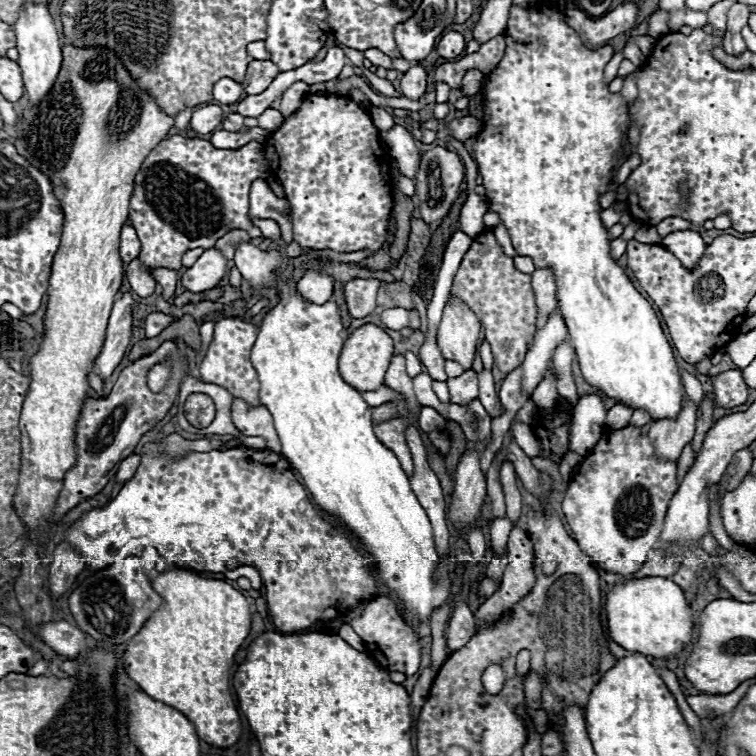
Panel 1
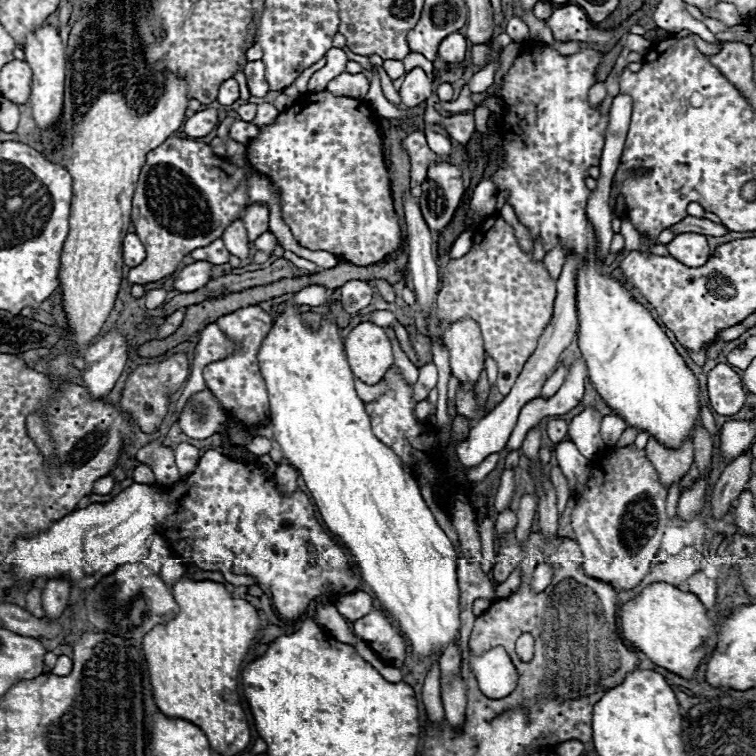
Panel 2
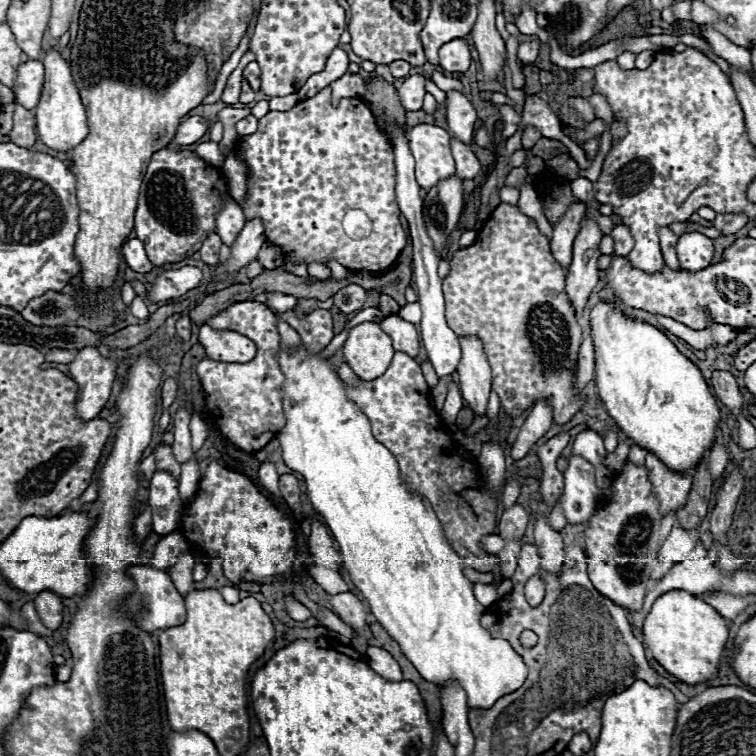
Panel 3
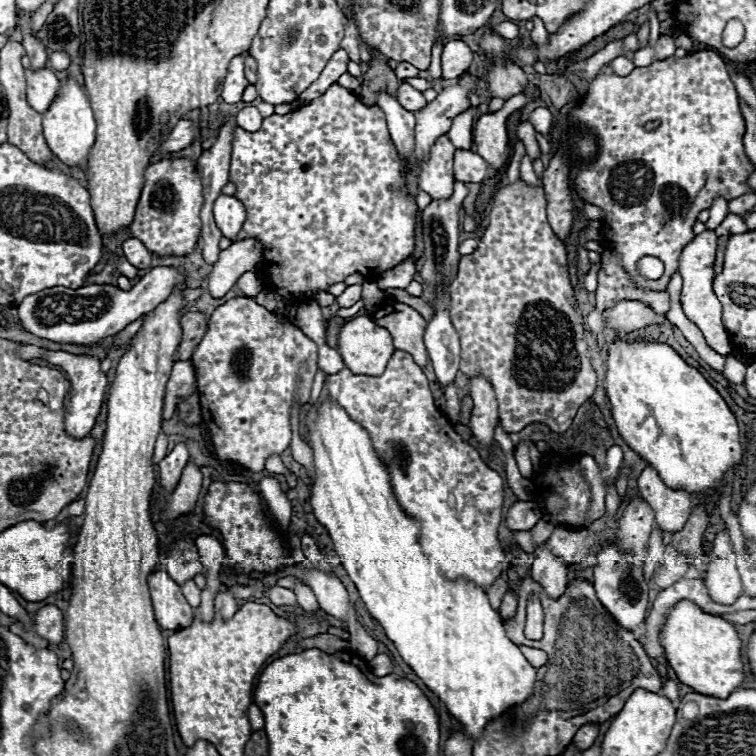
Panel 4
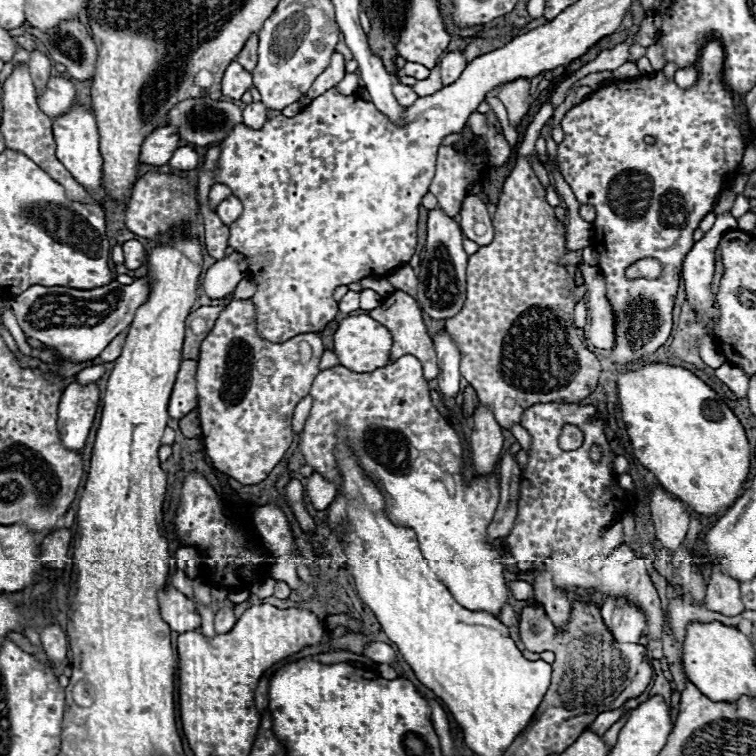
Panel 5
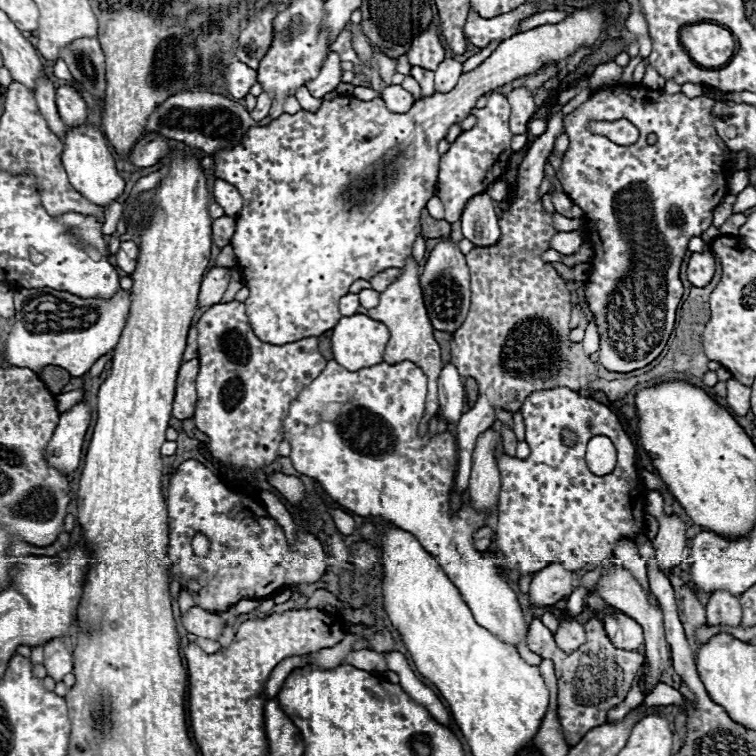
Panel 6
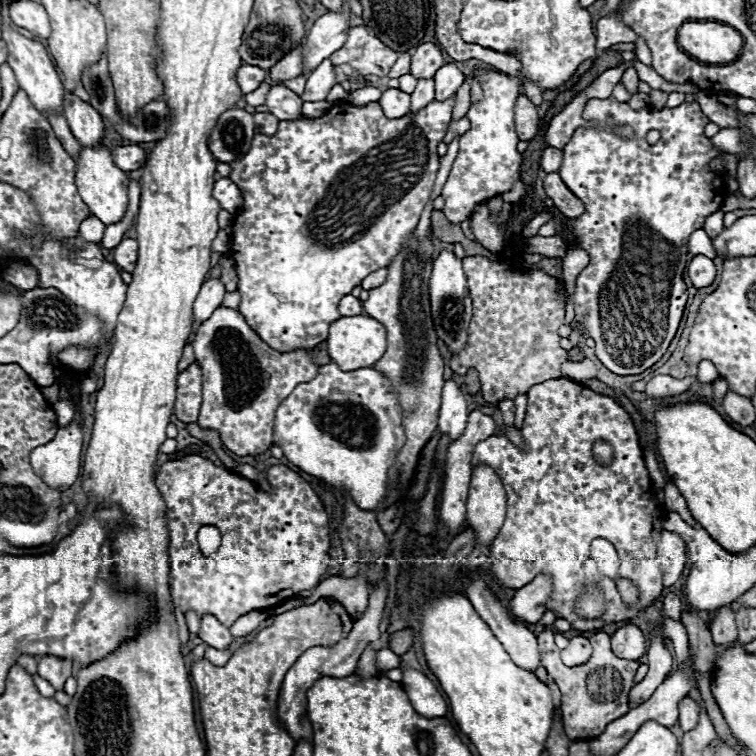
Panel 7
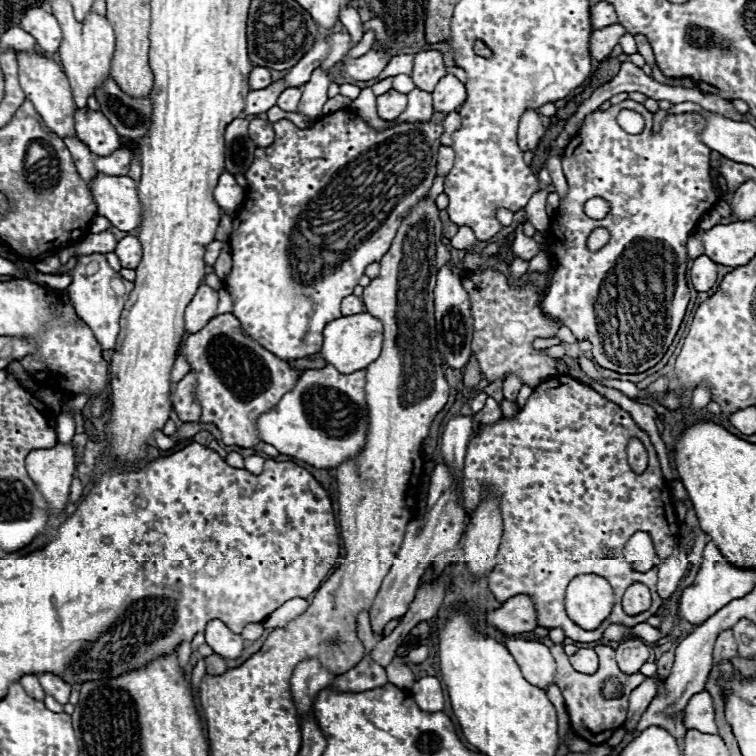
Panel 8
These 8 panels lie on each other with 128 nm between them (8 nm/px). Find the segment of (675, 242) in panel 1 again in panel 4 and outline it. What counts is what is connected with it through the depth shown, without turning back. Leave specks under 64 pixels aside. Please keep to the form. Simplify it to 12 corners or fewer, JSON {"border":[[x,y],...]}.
{"border":[[714,230],[690,240],[678,260],[684,314],[726,356],[730,336],[712,292]]}

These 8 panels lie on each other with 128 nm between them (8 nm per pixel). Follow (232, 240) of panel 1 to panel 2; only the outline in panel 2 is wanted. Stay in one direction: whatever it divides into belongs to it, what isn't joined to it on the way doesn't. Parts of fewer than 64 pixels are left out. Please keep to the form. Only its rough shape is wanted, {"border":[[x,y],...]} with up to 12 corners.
{"border":[[220,238],[190,252],[194,260],[226,264],[230,254]]}

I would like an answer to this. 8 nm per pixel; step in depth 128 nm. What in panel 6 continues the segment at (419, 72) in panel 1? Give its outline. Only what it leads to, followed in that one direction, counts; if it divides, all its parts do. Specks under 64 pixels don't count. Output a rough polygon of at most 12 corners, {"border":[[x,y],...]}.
{"border":[[392,84],[382,92],[390,112],[408,112],[414,104],[410,92]]}

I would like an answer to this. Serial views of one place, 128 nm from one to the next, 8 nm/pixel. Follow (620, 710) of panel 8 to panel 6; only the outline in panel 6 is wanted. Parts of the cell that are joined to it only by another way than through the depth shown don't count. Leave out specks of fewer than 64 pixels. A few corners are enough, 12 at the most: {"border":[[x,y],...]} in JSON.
{"border":[[598,616],[572,654],[538,618],[528,648],[554,662],[568,746],[606,722],[646,658]]}

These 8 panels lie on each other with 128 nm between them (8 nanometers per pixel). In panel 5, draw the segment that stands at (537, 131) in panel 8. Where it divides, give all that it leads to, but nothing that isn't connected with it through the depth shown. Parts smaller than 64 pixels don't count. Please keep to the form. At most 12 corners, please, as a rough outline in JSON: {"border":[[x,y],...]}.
{"border":[[528,78],[498,86],[508,120],[518,126],[530,106]]}

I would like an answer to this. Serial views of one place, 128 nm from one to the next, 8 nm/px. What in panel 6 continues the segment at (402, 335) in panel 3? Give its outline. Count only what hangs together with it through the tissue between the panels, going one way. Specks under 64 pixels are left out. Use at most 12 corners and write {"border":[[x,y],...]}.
{"border":[[420,266],[404,274],[368,316],[390,330],[386,364],[416,362],[428,376],[426,416],[438,414],[440,346],[420,290]]}

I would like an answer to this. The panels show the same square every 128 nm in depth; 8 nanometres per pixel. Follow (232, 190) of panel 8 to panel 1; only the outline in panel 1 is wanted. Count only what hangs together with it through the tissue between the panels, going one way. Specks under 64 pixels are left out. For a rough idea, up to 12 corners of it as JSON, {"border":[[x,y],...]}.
{"border":[[278,248],[252,364],[284,458],[418,626],[450,600],[430,520],[338,372],[334,300]]}

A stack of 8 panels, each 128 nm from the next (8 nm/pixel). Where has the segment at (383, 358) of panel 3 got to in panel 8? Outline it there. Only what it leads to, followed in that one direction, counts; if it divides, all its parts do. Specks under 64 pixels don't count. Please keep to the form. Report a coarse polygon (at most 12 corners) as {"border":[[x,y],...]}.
{"border":[[370,314],[332,320],[322,358],[338,372],[366,370],[382,350]]}

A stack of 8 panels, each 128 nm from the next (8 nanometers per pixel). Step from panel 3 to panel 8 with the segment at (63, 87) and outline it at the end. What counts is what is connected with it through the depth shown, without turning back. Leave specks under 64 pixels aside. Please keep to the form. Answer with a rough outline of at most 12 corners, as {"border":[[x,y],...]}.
{"border":[[98,172],[90,194],[114,228],[140,226],[142,204],[128,176]]}

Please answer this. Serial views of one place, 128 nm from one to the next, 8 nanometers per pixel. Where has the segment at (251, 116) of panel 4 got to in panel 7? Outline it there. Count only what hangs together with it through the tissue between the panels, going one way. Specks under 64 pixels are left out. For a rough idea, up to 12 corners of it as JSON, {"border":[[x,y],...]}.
{"border":[[272,86],[264,106],[280,120],[302,116],[302,100],[286,86]]}

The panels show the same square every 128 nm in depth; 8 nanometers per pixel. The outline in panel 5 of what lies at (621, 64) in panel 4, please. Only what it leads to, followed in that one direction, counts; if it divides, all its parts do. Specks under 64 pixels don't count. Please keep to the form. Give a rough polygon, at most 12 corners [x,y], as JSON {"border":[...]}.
{"border":[[626,62],[612,70],[614,78],[626,80],[638,76],[634,62]]}

